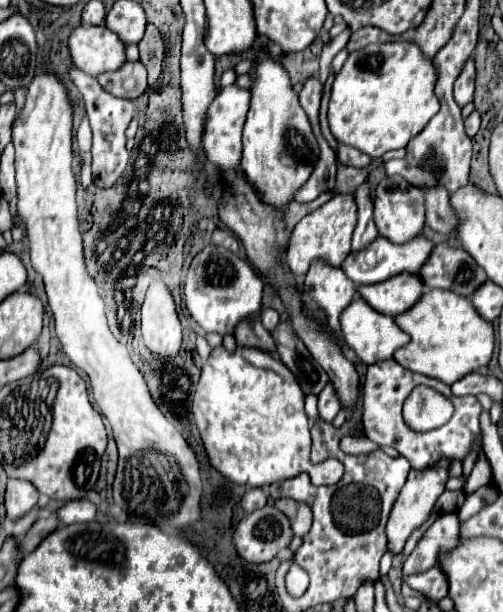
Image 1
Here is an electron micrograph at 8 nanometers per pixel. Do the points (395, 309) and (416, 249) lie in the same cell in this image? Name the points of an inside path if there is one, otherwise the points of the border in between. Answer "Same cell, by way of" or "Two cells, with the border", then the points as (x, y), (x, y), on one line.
Two cells, with the border (357, 286), (380, 284), (382, 281), (387, 281), (388, 279), (390, 279), (390, 277), (395, 277), (400, 273), (419, 273)

